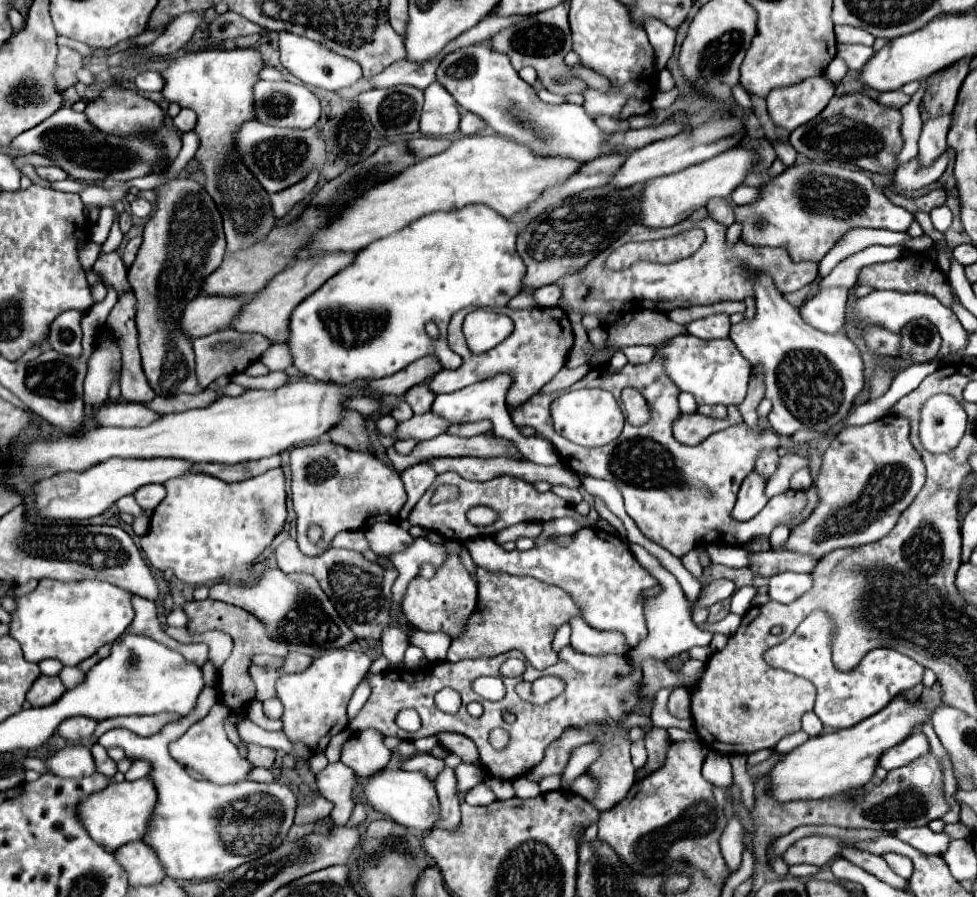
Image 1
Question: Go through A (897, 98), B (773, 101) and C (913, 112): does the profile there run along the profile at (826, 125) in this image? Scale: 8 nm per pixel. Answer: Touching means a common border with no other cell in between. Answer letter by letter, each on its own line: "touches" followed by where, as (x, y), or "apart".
A: touches (886, 104)
B: touches (813, 117)
C: touches (902, 136)

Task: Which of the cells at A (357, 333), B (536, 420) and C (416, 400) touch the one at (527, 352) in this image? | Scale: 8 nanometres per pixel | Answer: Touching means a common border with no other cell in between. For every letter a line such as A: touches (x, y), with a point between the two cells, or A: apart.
A: touches (447, 339)
B: touches (524, 401)
C: touches (431, 389)

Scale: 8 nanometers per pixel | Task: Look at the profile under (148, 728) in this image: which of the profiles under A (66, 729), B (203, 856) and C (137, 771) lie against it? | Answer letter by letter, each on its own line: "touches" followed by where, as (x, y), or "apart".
A: touches (94, 730)
B: touches (137, 733)
C: apart

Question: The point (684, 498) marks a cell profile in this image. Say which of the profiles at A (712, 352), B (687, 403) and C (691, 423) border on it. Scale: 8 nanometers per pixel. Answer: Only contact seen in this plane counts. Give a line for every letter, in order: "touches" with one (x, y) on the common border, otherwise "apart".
A: touches (666, 372)
B: touches (678, 402)
C: touches (703, 439)

